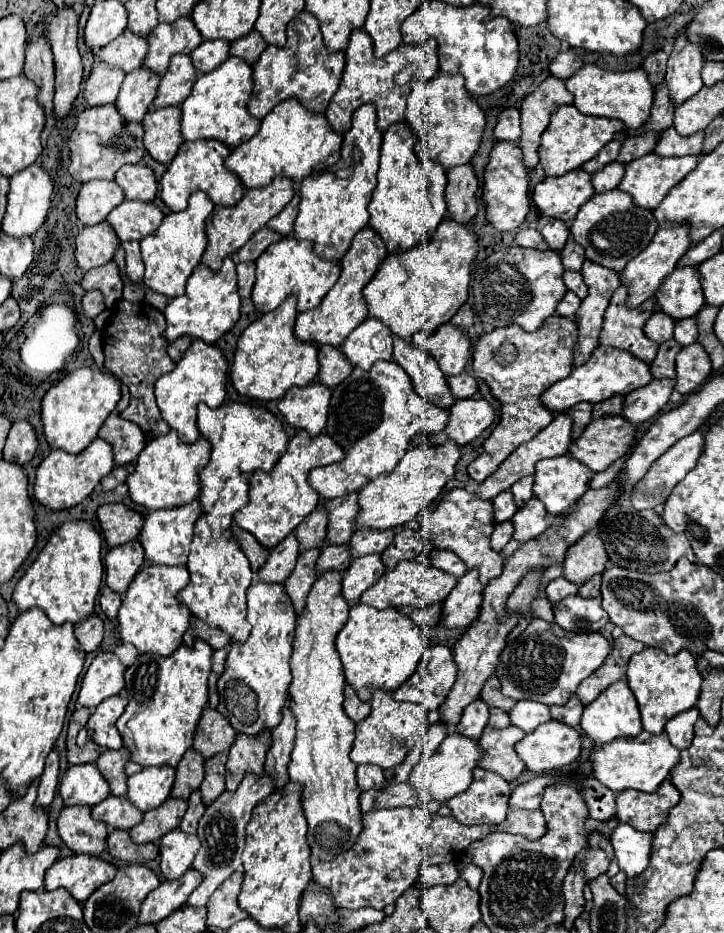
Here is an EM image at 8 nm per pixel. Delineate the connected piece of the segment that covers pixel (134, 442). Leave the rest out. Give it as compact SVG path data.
M114 411L106 419L98 437L102 437L104 441L108 441L114 447L116 465L126 465L126 463L136 461L138 453L146 445L144 431L140 427L136 427L136 423L130 423L126 419L122 419L118 415L118 411Z

